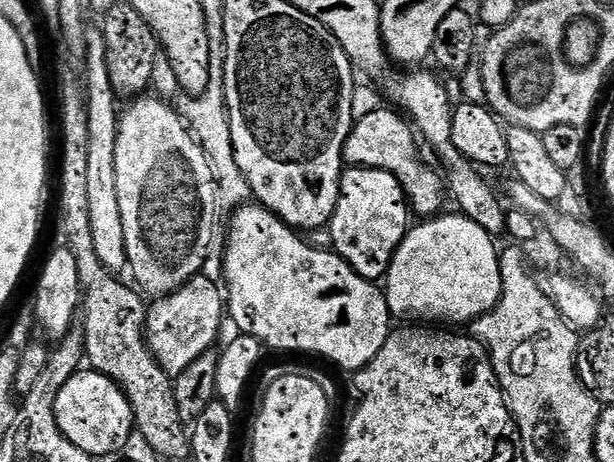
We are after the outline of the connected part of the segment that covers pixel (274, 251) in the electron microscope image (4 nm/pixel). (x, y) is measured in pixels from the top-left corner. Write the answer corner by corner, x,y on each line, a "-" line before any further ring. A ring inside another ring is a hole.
247,202
235,208
229,220
230,228
228,227
226,232
226,257
222,262
224,300
228,305
229,319
230,316
234,319
234,324
238,327
237,331
241,335
256,337
267,349
279,348
282,352
311,352
314,356
323,356
324,359
331,360
332,363
339,364
342,368
347,368
347,373
350,374
366,367
372,362
372,358
376,358
376,354
380,354
384,342
389,338
392,331
392,325
390,325
392,317
386,301
386,293
375,281
366,280
360,274
356,274
356,270
352,270
352,266
348,266
348,262
344,262
344,258
337,252
333,250
325,252
322,248
313,248
312,245
305,244
301,240
303,237
295,229
289,228
284,221
276,218
276,214
272,214
257,202

